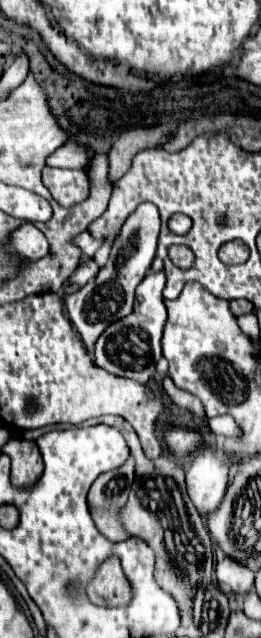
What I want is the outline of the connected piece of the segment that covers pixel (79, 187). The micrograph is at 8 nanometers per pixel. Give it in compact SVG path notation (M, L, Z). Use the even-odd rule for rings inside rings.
M44 167L42 181L52 197L66 209L86 201L90 195L90 175L86 169Z

